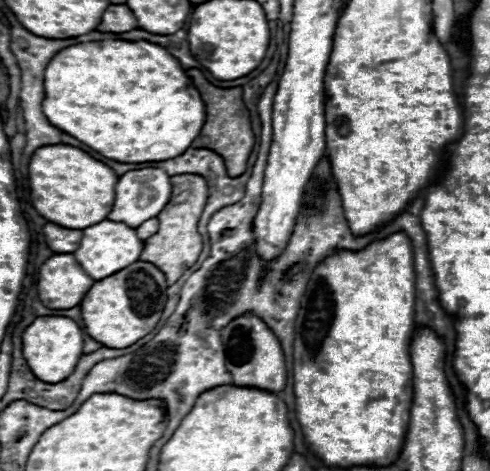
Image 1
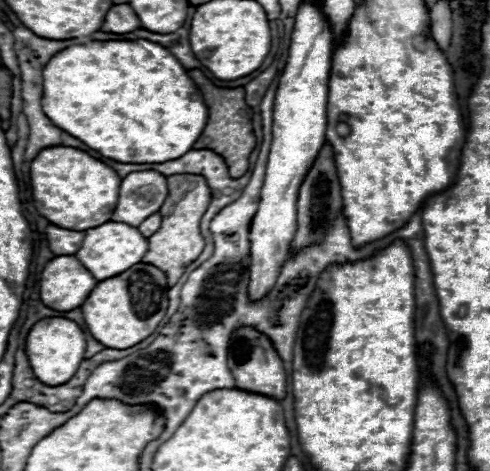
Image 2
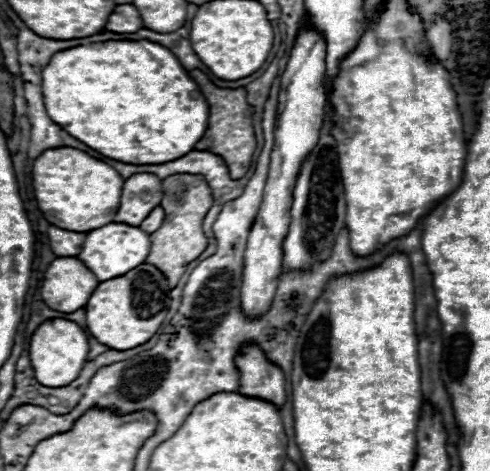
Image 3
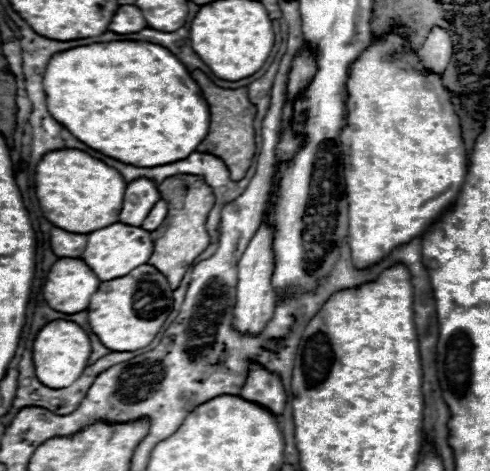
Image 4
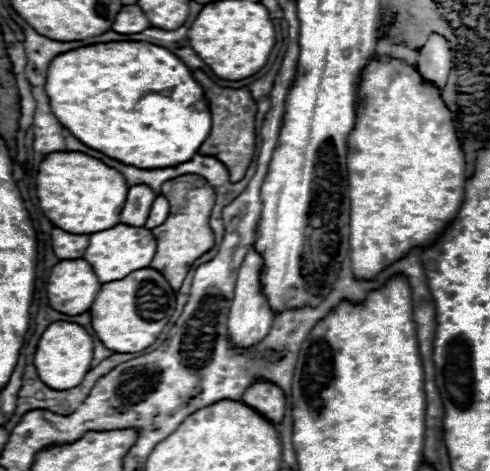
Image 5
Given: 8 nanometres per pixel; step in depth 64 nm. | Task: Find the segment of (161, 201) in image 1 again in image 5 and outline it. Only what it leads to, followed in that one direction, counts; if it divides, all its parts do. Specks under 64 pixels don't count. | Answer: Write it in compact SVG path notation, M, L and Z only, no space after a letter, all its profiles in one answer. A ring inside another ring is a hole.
M146 184L132 186L128 190L126 204L120 214L120 222L128 224L128 226L144 226L154 198L156 198L156 194Z

